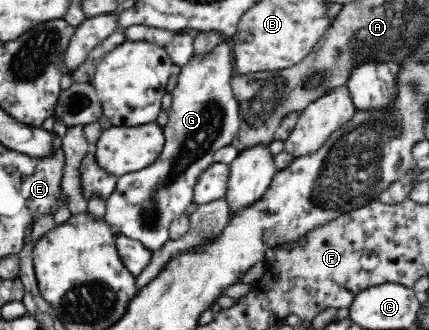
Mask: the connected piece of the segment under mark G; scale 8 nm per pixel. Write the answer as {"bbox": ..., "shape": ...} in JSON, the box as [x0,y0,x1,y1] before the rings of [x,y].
{"bbox":[105,41,240,255],"shape":[[[223,41],[212,53],[193,57],[185,66],[178,68],[179,77],[176,87],[171,92],[172,101],[168,122],[165,124],[166,127],[163,127],[165,144],[160,157],[143,170],[121,175],[113,194],[105,201],[105,221],[115,232],[142,243],[151,255],[164,245],[171,245],[170,224],[175,217],[186,211],[190,203],[194,202],[193,189],[200,174],[215,162],[215,151],[230,145],[230,141],[239,135],[240,107],[230,85],[230,79],[235,75],[232,54],[231,45]]]}

